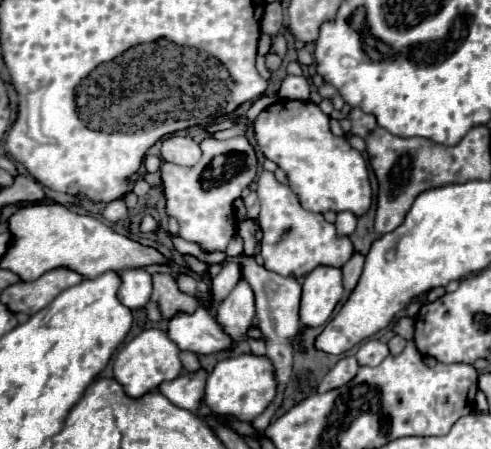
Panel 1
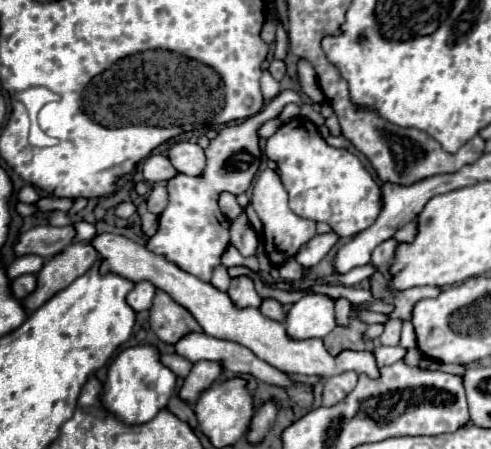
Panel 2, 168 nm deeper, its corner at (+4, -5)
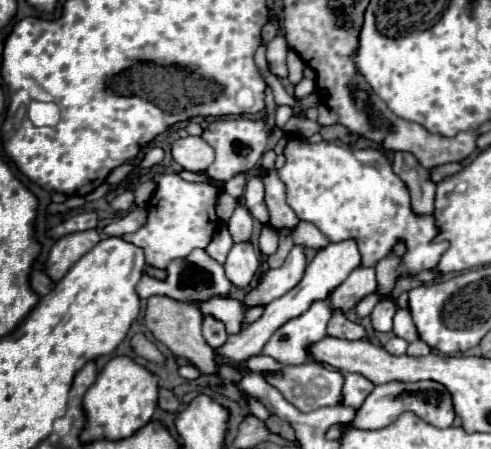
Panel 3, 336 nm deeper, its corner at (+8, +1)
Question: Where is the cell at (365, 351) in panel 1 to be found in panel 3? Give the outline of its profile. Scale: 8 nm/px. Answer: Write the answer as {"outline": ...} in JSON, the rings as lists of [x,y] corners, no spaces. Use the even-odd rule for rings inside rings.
{"outline":[[[392,337],[392,339],[384,345],[384,349],[386,349],[388,353],[392,353],[392,355],[404,355],[404,353],[406,353],[406,347],[408,347],[408,343],[406,343],[404,339],[400,339],[400,337]]]}

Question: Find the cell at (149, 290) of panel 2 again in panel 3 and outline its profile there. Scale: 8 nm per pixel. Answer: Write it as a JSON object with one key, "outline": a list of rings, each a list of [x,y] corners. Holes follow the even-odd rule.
{"outline":[[[194,249],[194,253],[190,253],[190,257],[186,257],[182,261],[172,261],[168,267],[166,281],[156,281],[144,273],[136,285],[136,293],[140,299],[148,299],[152,295],[168,295],[168,297],[172,297],[176,301],[184,301],[184,303],[196,303],[196,301],[202,301],[202,299],[208,299],[214,295],[228,295],[230,289],[232,289],[232,285],[224,275],[224,267],[218,265],[212,257],[208,257],[208,253],[204,249]]]}

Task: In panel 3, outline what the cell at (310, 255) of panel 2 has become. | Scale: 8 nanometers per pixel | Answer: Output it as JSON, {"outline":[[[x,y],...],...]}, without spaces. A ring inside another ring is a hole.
{"outline":[[[294,245],[292,251],[288,253],[284,265],[280,269],[270,269],[266,273],[264,281],[248,293],[244,303],[248,307],[258,305],[258,303],[270,303],[270,301],[282,297],[284,293],[288,293],[290,289],[294,289],[300,283],[304,269],[308,265],[304,251],[306,251],[304,245]]]}

